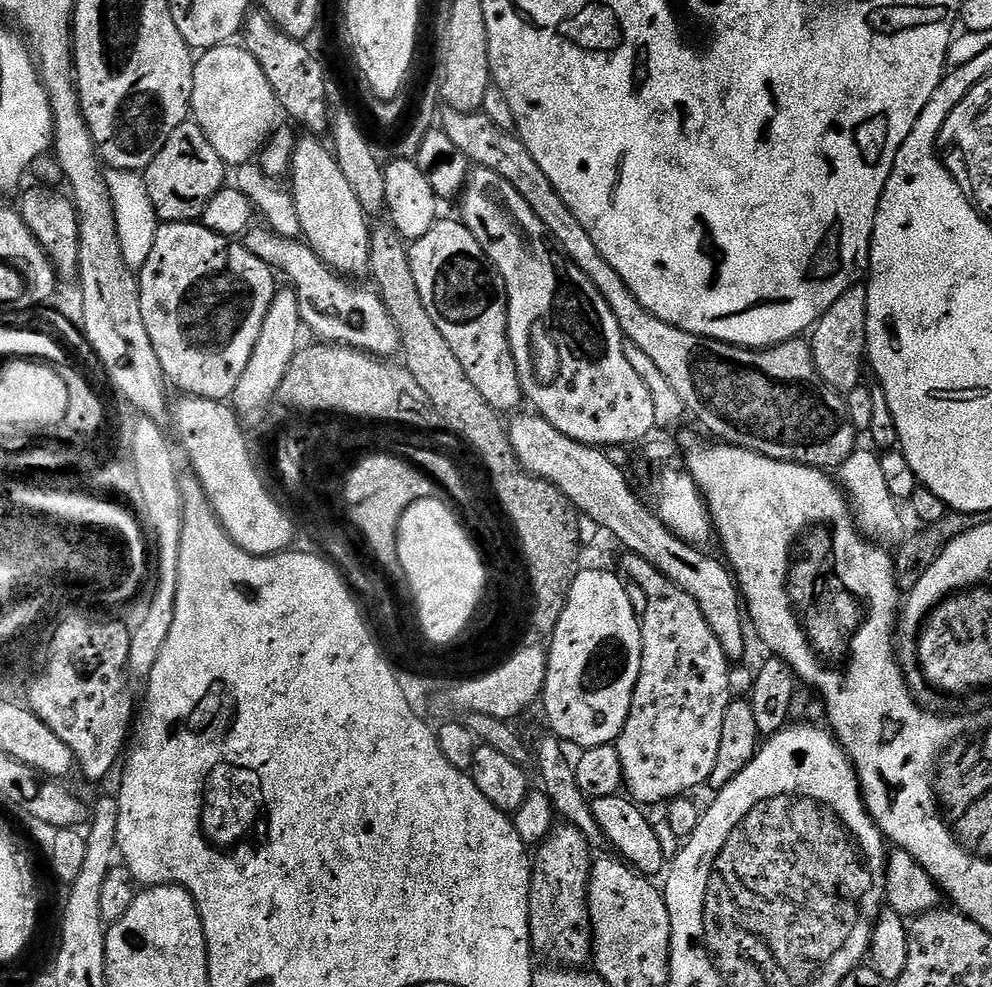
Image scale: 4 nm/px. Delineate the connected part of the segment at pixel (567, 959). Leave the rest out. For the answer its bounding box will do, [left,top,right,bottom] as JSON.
[528,822,594,970]

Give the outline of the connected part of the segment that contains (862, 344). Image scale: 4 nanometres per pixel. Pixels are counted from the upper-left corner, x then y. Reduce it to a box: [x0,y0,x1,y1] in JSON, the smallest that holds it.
[810,283,868,394]

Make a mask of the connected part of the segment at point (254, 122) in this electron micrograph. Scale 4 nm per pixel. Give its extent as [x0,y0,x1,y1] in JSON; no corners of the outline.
[191,42,278,165]

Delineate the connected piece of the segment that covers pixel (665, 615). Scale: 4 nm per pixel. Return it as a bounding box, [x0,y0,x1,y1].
[614,554,733,806]

